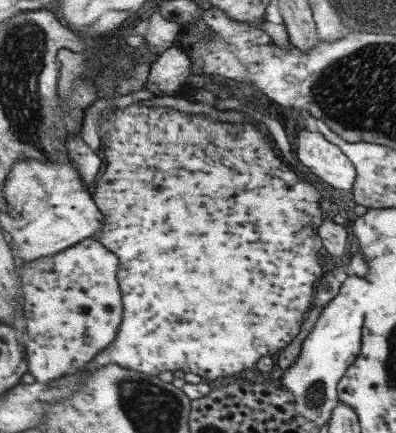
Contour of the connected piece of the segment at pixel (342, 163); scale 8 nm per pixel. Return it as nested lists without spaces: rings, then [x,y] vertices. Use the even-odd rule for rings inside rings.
[[[309,130],[298,132],[298,160],[332,188],[352,189],[357,180],[357,170],[340,150],[321,133]]]

